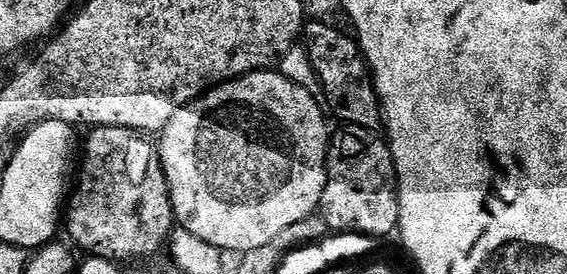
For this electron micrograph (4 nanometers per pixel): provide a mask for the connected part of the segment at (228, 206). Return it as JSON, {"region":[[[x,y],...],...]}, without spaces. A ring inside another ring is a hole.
{"region":[[[277,70],[250,72],[248,76],[216,85],[212,90],[198,96],[193,103],[181,108],[159,133],[161,165],[167,178],[176,223],[181,228],[191,230],[195,238],[203,238],[203,242],[222,249],[226,253],[244,254],[251,250],[259,250],[259,246],[267,246],[267,242],[271,242],[271,238],[276,238],[281,231],[287,230],[287,226],[295,226],[295,222],[303,222],[303,218],[314,215],[320,209],[323,190],[327,186],[325,163],[329,157],[331,127],[329,128],[328,122],[325,121],[326,109],[319,103],[318,97],[316,95],[313,97],[303,85],[296,84],[295,81],[288,80],[287,77],[280,76],[279,73],[273,71]]]}

